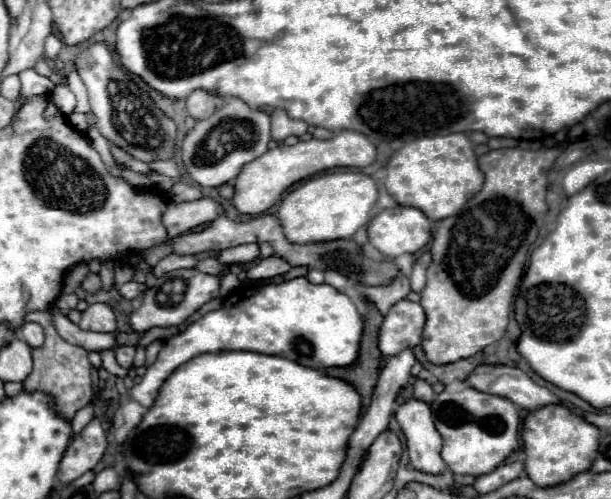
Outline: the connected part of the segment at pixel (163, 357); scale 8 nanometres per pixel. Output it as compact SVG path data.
M293 278L279 284L265 284L251 290L241 300L241 312L229 306L211 310L197 322L189 324L181 334L163 342L163 348L151 368L129 394L135 402L151 408L159 396L163 382L185 362L209 354L229 350L249 350L291 358L309 368L349 366L359 352L363 320L349 296L329 284L311 284L307 278Z

